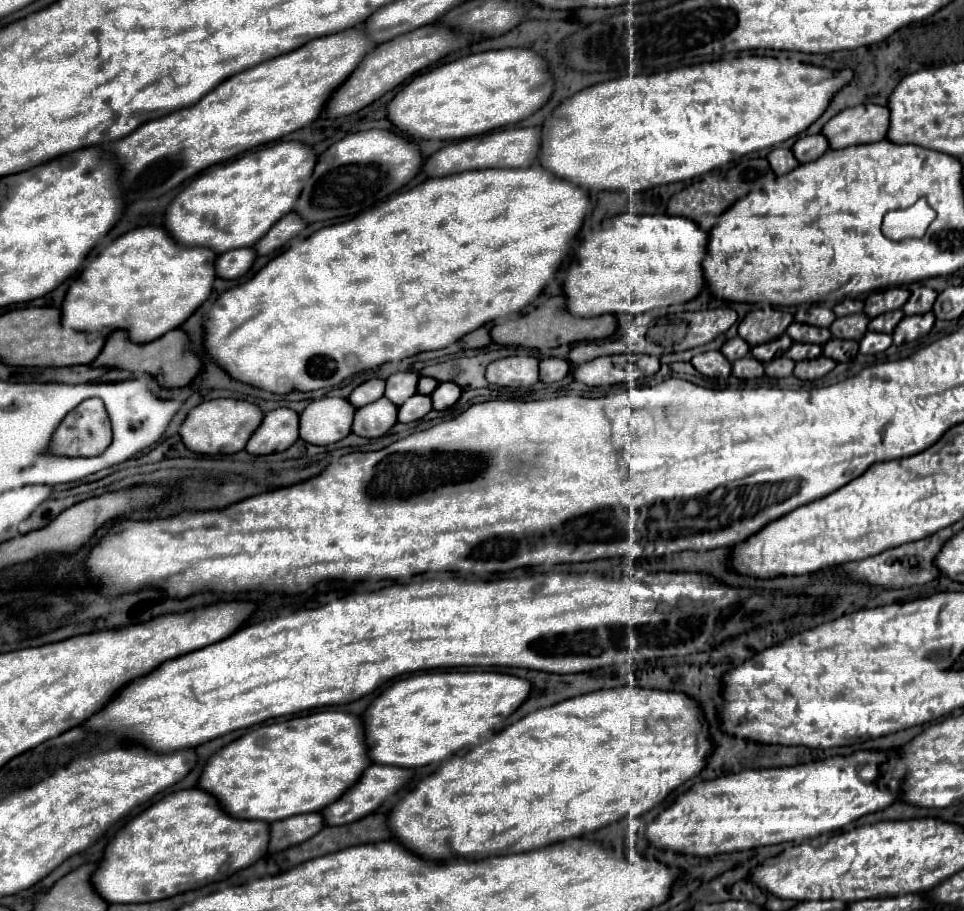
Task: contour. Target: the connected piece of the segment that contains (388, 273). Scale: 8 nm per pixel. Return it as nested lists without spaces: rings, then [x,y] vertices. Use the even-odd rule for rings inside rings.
[[[526,167],[526,169],[480,169],[480,171],[464,171],[440,179],[426,179],[424,183],[390,197],[388,201],[330,227],[322,227],[310,237],[298,241],[288,247],[280,255],[276,255],[268,265],[264,265],[254,277],[248,281],[224,291],[214,305],[206,313],[204,321],[204,349],[214,359],[214,363],[226,371],[234,381],[284,395],[290,391],[316,391],[322,387],[334,387],[342,383],[346,377],[374,369],[388,361],[402,361],[406,357],[414,357],[422,351],[444,349],[456,343],[466,333],[494,321],[500,317],[508,317],[512,313],[522,311],[530,305],[546,287],[546,283],[556,275],[560,263],[570,249],[572,239],[580,231],[584,217],[588,215],[592,203],[588,191],[554,177],[550,171],[542,167]]]

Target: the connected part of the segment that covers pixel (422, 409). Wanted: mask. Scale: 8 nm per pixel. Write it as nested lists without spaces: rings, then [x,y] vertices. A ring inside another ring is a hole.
[[[416,393],[416,395],[410,397],[404,405],[398,407],[398,421],[400,421],[400,423],[418,421],[418,419],[422,419],[430,409],[432,409],[430,397]]]

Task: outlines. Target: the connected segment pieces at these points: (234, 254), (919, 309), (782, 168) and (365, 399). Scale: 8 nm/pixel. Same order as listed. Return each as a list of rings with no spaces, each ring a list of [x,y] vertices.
[[[232,249],[224,255],[218,255],[214,269],[220,279],[238,279],[246,275],[246,271],[252,267],[256,259],[254,249]]]
[[[912,285],[910,287],[910,299],[906,301],[906,305],[902,307],[902,311],[906,315],[922,315],[928,313],[936,301],[936,291],[924,285]]]
[[[774,149],[768,157],[770,157],[770,167],[776,175],[784,175],[798,165],[798,161],[794,159],[790,149]]]
[[[370,379],[352,391],[348,401],[358,409],[360,405],[368,405],[372,401],[378,401],[382,395],[384,395],[384,381],[382,379]]]

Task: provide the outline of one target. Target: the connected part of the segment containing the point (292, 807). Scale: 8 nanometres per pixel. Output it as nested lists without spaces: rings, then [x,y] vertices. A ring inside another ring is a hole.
[[[318,711],[282,723],[262,725],[216,751],[202,769],[198,789],[214,795],[220,807],[234,819],[260,819],[270,823],[300,813],[322,811],[326,805],[340,799],[344,791],[358,781],[362,771],[372,765],[366,755],[364,739],[360,717],[344,711]]]

